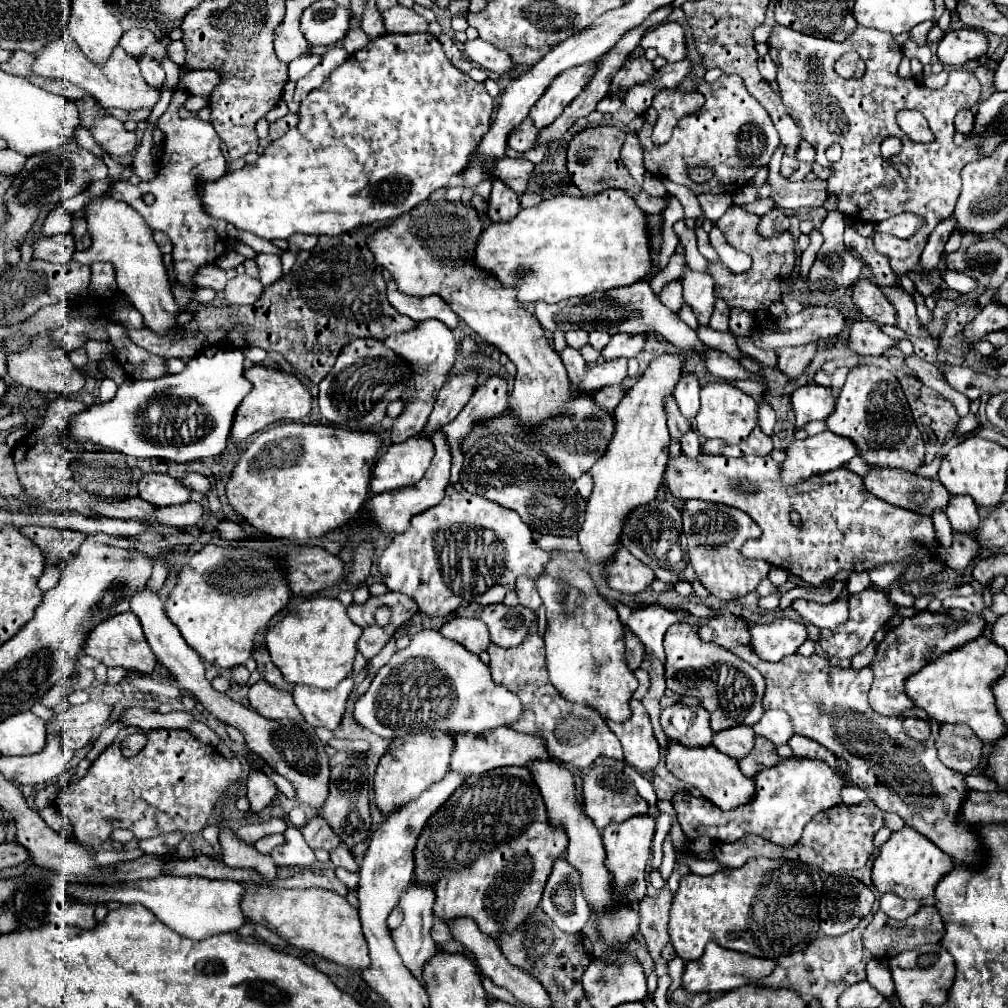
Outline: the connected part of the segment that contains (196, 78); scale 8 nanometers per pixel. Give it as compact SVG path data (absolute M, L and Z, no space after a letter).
M195 70L185 76L183 84L191 94L209 98L209 92L213 92L213 88L221 84L221 74L213 70Z

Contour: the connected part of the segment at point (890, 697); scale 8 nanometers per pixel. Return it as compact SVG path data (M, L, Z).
M923 612L915 618L905 618L899 628L887 630L883 642L877 646L875 658L871 660L869 668L873 670L873 684L869 690L869 704L883 716L897 716L909 708L913 708L913 702L909 702L905 694L903 680L921 670L931 658L941 656L943 652L949 652L977 636L983 634L983 618L979 614L973 614L965 620L963 628L941 628L939 622L931 622L931 612Z

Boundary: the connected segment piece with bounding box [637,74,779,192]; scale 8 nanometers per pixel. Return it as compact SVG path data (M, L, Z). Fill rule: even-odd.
M721 74L721 78L711 84L703 82L699 86L699 92L703 92L705 104L699 108L699 112L679 120L667 144L663 146L651 144L651 128L653 128L651 122L649 124L645 122L641 132L637 132L645 150L645 168L655 176L659 174L673 182L689 184L687 176L689 166L715 168L719 164L725 164L729 170L733 170L733 178L727 180L725 192L735 192L757 174L755 168L769 164L771 156L779 146L777 130L767 110L747 92L743 80L735 74ZM745 168L751 170L745 174Z

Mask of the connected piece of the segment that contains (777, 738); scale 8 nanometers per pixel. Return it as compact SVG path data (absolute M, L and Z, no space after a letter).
M765 710L761 720L753 724L753 732L755 736L771 740L775 746L781 746L787 744L787 740L793 736L793 726L783 710Z

